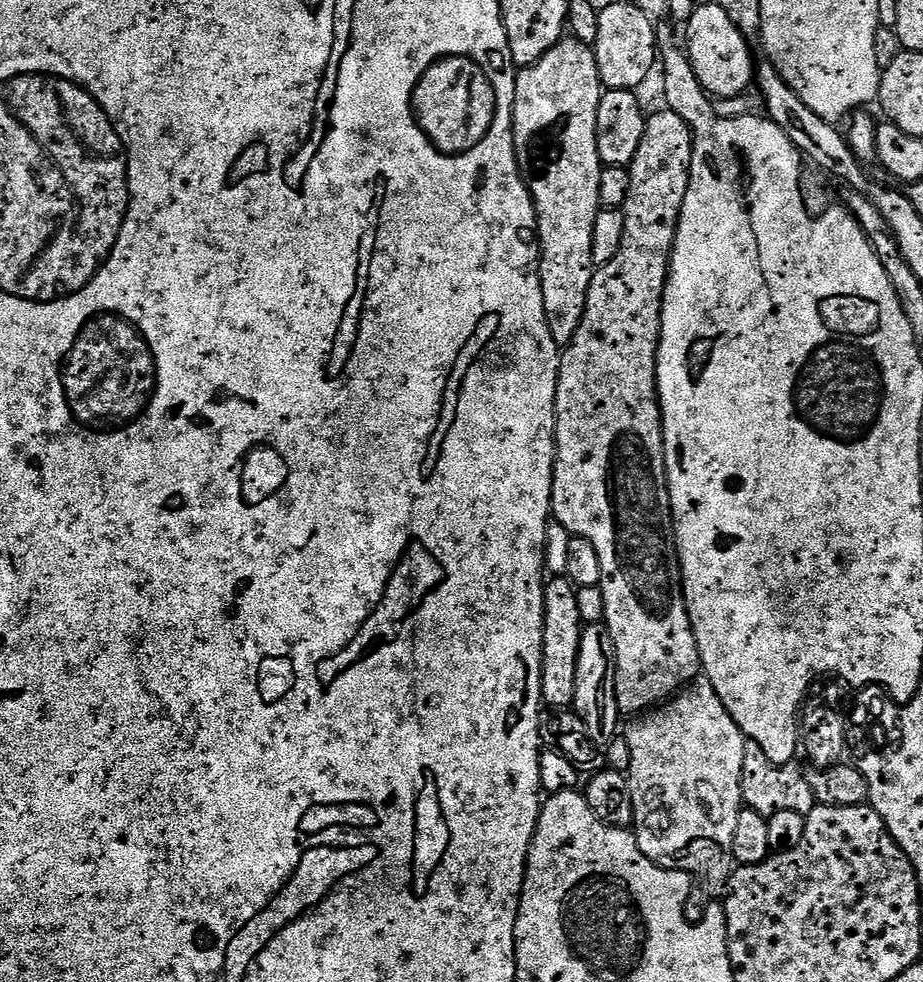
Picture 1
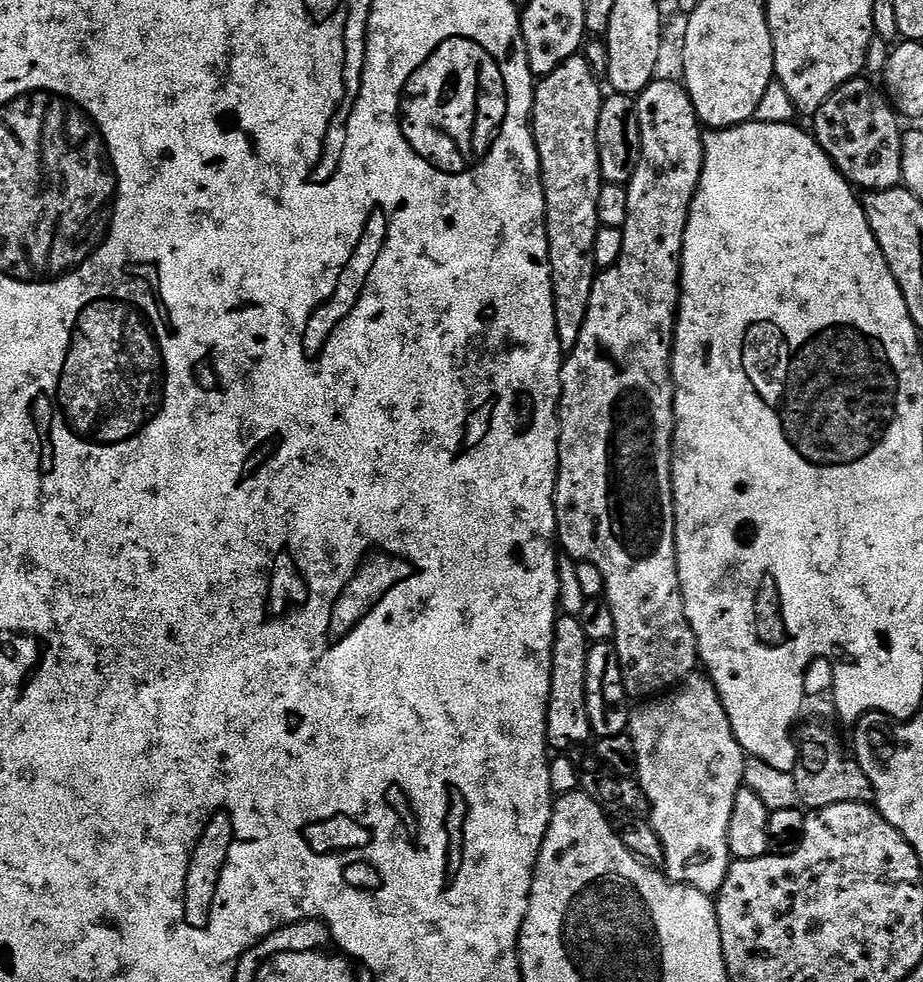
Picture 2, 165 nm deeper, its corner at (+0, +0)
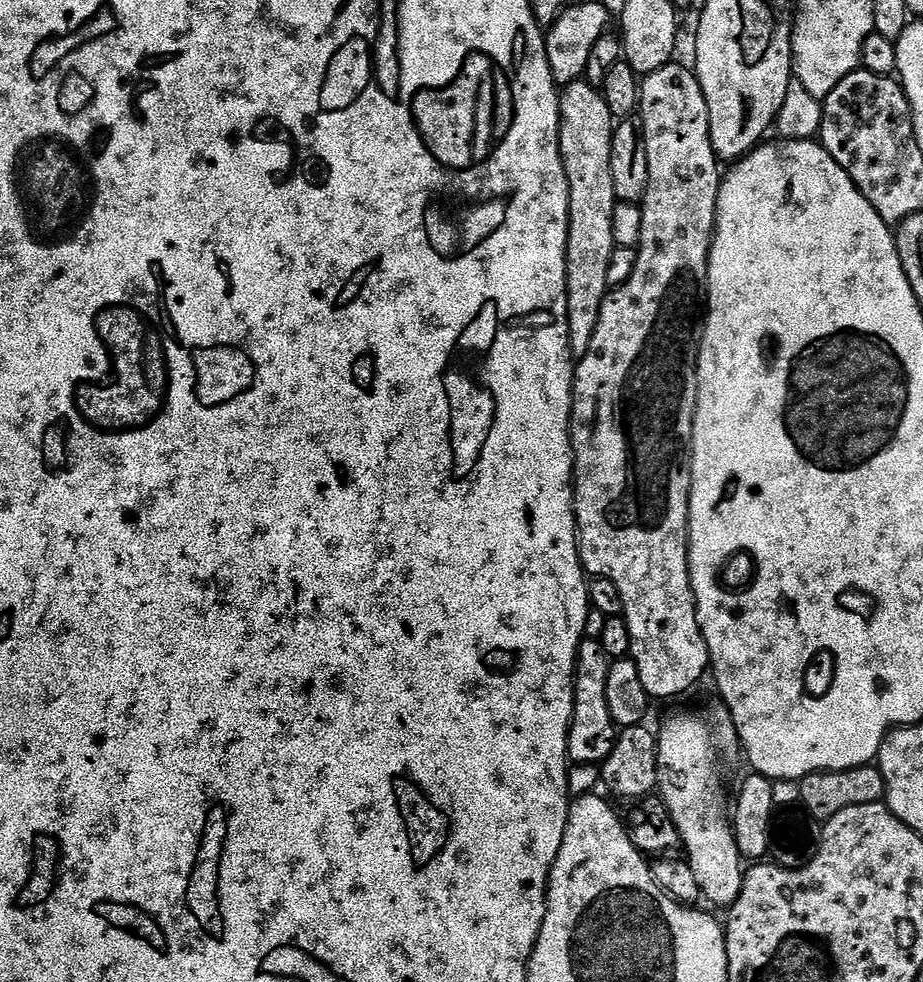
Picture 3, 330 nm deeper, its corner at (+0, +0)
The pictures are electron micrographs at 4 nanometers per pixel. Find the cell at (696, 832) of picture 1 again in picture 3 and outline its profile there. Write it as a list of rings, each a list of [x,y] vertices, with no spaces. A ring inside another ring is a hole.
[[[676,712],[664,720],[656,732],[656,787],[658,796],[680,835],[683,855],[686,857],[694,879],[700,887],[701,897],[721,910],[727,909],[740,893],[745,869],[740,868],[742,857],[736,846],[729,817],[720,813],[720,752],[712,737],[712,728],[696,712]]]

